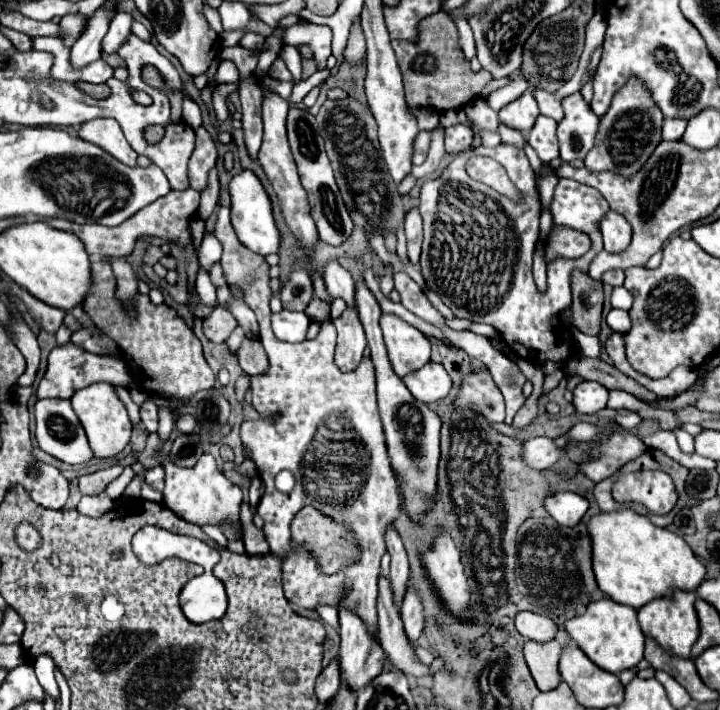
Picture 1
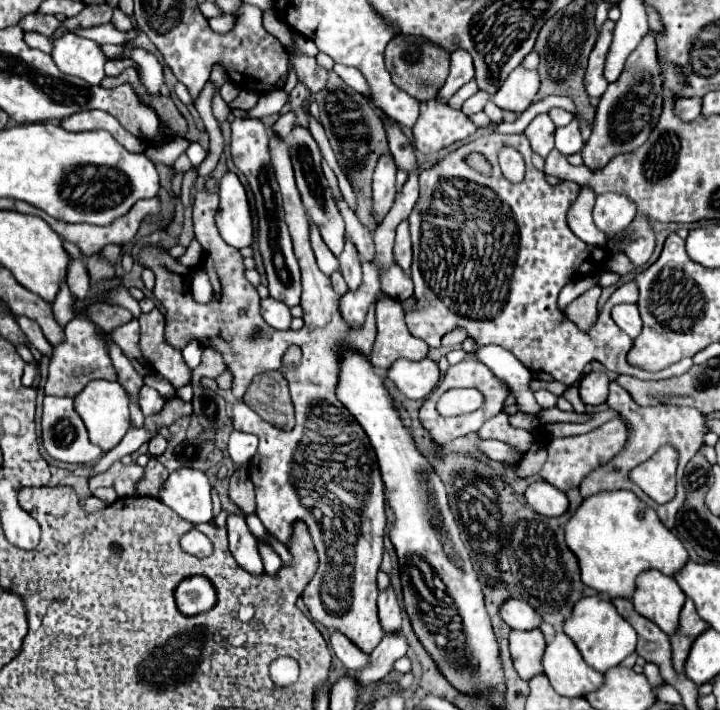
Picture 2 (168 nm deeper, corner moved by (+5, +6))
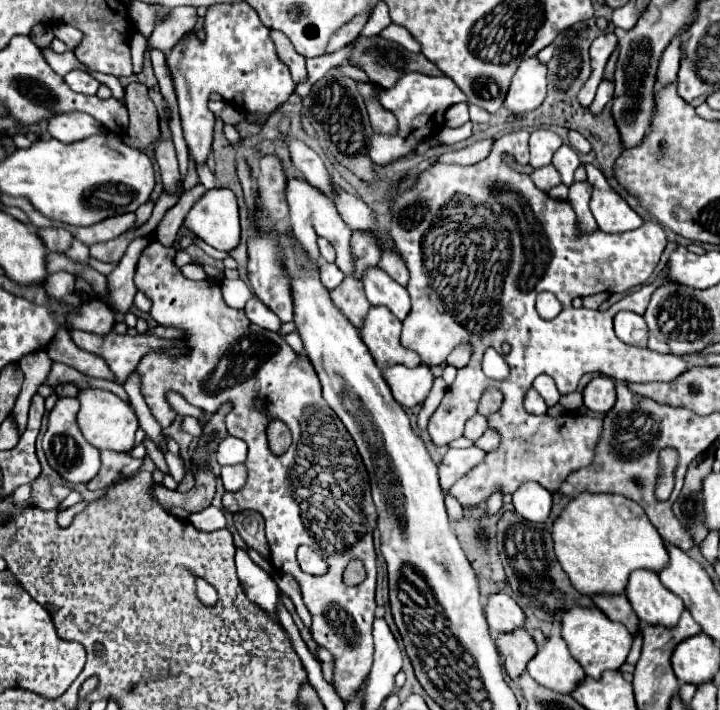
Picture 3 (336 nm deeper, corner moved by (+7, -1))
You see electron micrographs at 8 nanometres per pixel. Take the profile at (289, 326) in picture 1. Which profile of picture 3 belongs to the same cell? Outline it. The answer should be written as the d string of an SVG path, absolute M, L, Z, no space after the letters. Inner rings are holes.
M251 298L247 304L245 304L245 314L249 316L249 320L265 330L271 330L271 332L277 332L281 328L281 320L269 312L269 308L265 304L261 304L261 300L257 298Z

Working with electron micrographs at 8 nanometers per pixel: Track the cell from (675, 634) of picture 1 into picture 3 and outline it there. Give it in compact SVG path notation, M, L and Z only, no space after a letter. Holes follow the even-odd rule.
M637 570L629 576L625 596L629 598L639 620L651 626L673 628L685 610L679 596L669 592L661 584L659 576L649 570Z

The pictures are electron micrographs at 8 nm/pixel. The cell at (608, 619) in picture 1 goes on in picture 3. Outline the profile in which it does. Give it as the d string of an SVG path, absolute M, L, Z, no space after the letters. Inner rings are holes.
M573 606L569 612L563 616L563 626L561 626L563 640L569 646L571 656L583 666L585 674L591 678L601 678L605 670L617 670L625 662L633 636L623 624L617 624L609 620L599 608L583 608L583 606Z

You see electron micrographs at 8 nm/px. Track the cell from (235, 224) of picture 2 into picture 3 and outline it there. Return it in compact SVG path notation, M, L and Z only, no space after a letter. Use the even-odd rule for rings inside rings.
M229 188L207 190L189 210L183 224L209 246L233 250L239 244L239 212L235 194Z

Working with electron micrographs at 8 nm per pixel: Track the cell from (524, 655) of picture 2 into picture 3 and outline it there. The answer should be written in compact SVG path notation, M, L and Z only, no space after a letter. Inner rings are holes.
M519 628L513 634L499 634L497 648L505 660L505 672L511 680L517 680L527 670L529 660L537 652L535 640L523 628Z

